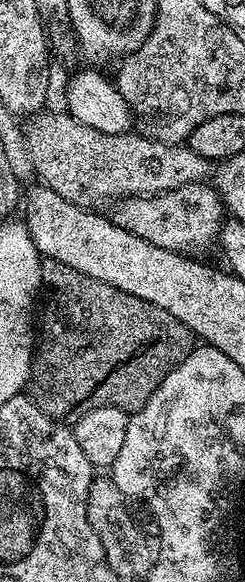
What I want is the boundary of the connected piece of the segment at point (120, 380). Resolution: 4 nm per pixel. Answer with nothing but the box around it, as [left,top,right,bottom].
[31,260,195,423]

